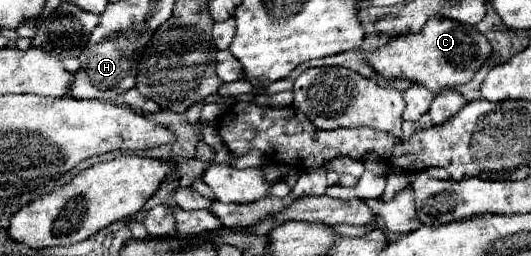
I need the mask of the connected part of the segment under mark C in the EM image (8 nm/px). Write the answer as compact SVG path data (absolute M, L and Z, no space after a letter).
M434 17L426 21L422 31L394 35L386 45L364 53L364 57L366 63L382 79L404 77L424 87L430 87L434 93L438 93L446 87L450 89L460 83L468 83L480 69L480 65L490 57L490 53L492 47L488 39L476 27L446 17Z

